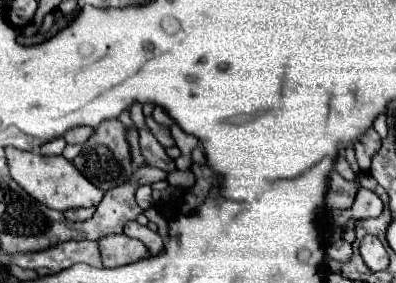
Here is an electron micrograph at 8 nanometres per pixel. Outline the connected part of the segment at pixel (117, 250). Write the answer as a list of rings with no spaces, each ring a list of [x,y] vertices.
[[[108,235],[100,239],[100,251],[102,251],[104,267],[130,265],[150,257],[146,245],[142,245],[142,241],[132,239],[128,235]]]

